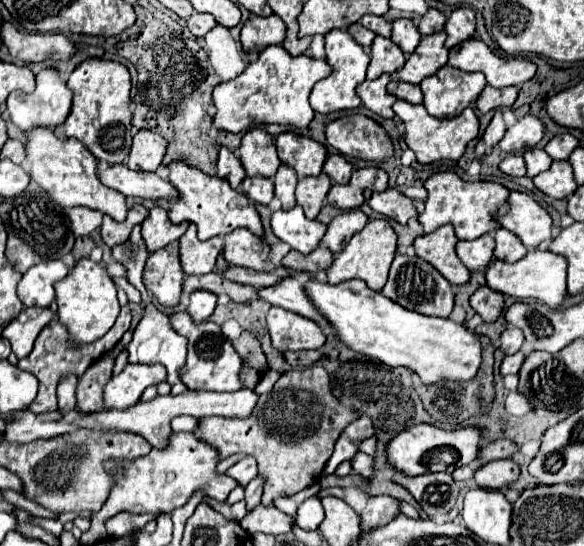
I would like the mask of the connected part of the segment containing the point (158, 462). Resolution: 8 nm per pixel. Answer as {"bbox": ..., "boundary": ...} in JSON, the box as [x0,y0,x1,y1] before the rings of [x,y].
{"bbox":[93,433,237,523],"boundary":[[[171,433],[165,449],[153,447],[151,453],[135,461],[107,461],[103,467],[107,467],[107,473],[113,477],[113,487],[103,509],[93,515],[93,523],[103,523],[121,512],[171,513],[173,509],[183,507],[195,491],[203,491],[207,497],[217,501],[225,501],[237,483],[229,475],[217,473],[217,461],[219,455],[215,447],[203,443],[193,433]]]}

